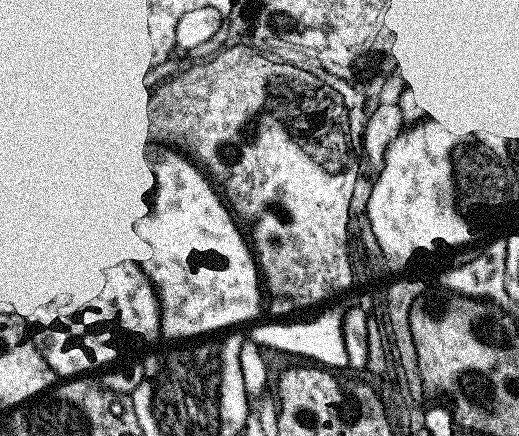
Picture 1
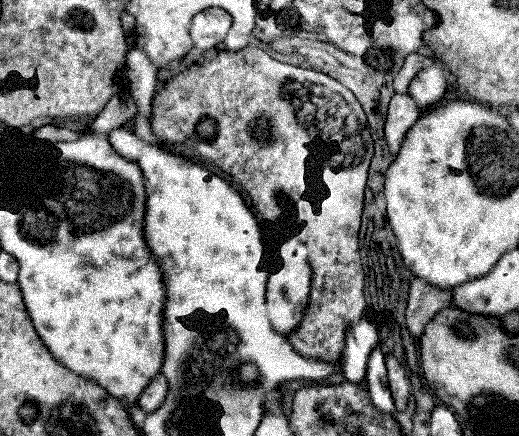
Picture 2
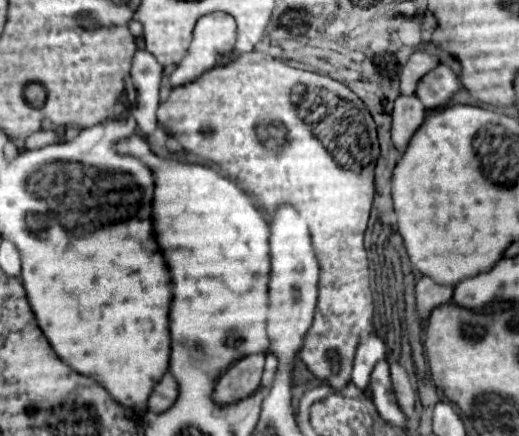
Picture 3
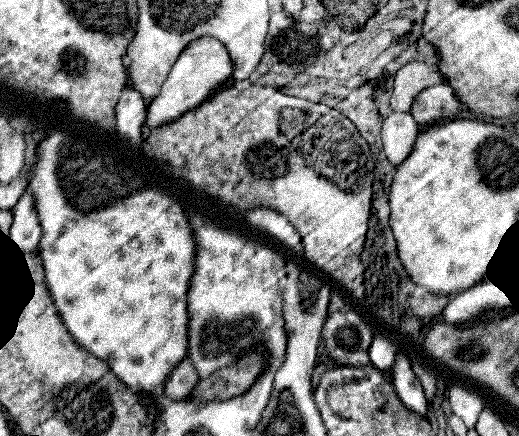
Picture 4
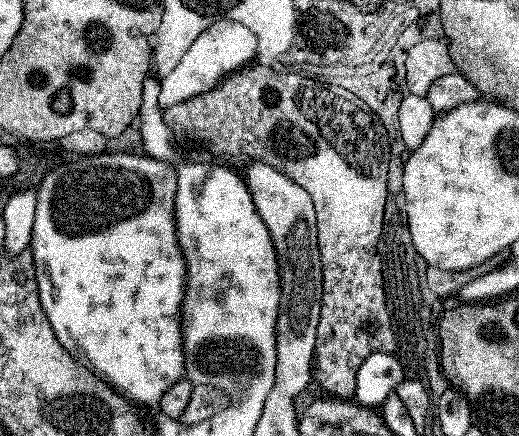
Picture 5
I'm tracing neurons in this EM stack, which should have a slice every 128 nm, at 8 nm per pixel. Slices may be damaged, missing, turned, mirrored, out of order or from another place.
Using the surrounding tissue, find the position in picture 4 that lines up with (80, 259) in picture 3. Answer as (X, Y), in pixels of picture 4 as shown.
(95, 235)

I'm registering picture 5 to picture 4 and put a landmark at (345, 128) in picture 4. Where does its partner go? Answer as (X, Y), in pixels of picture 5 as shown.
(358, 107)

